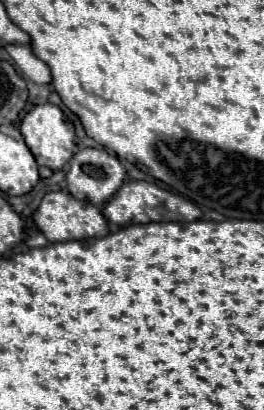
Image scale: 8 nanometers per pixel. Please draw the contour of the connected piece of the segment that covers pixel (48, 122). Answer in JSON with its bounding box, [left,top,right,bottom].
[21,103,75,171]

